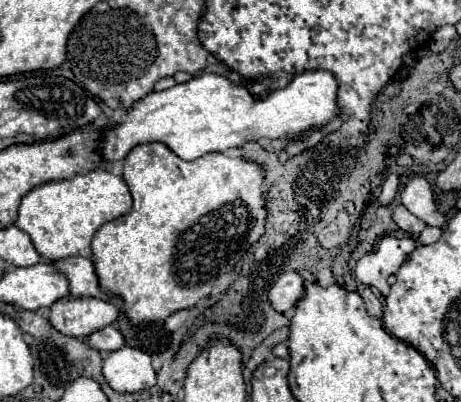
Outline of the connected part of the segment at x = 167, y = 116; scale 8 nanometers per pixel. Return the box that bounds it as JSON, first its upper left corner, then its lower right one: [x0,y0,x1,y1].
[102,70,340,164]

